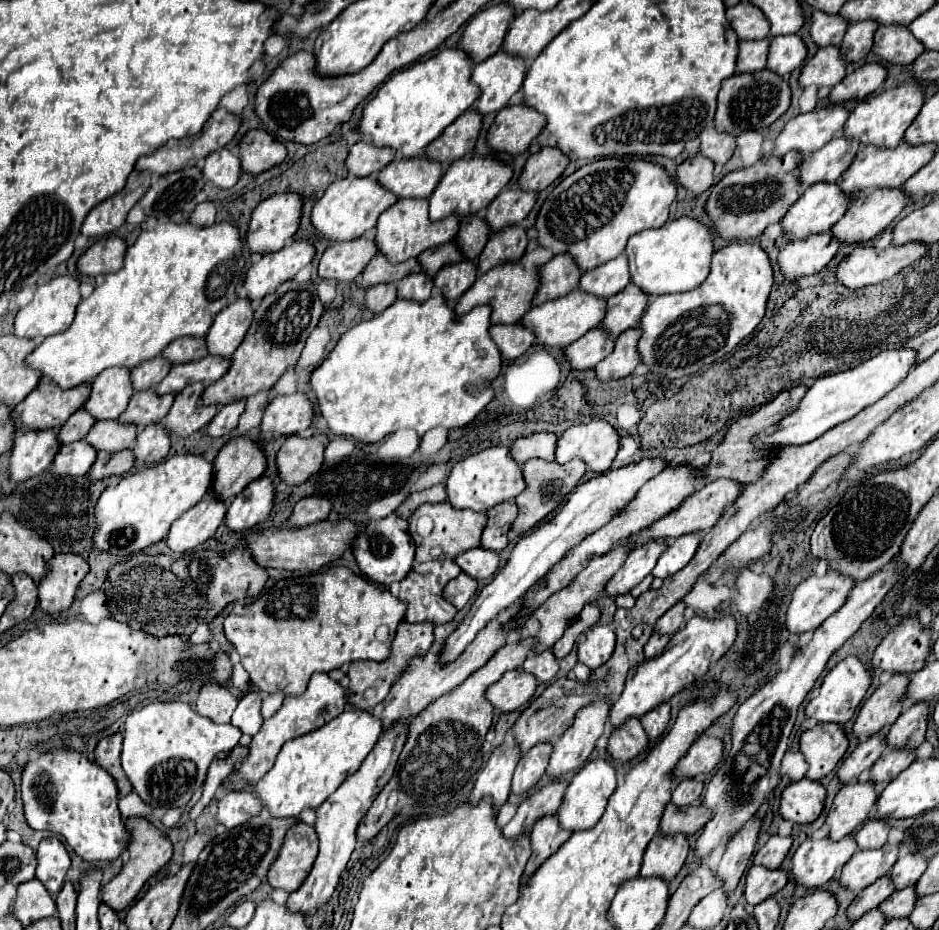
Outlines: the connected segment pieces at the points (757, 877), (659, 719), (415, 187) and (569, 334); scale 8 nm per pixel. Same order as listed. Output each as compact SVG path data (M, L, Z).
M751 867L745 877L745 901L749 907L765 901L787 883L787 873L781 869L765 869L765 867Z
M663 703L659 705L655 711L649 711L643 719L641 719L641 725L643 729L647 731L647 737L651 741L659 739L667 727L669 727L669 721L671 721L671 711L669 711L669 703Z
M395 157L385 169L379 171L379 185L395 193L397 199L427 199L437 187L443 167L425 157L399 159Z
M575 289L565 297L559 297L555 301L547 301L543 305L531 307L523 317L521 317L521 325L529 331L535 333L537 337L537 345L545 345L545 347L553 347L553 349L561 349L567 343L573 343L575 339L579 339L581 335L585 335L589 329L597 327L599 321L603 319L603 311L605 311L605 301L603 299L595 299L595 295L583 295L583 291Z

